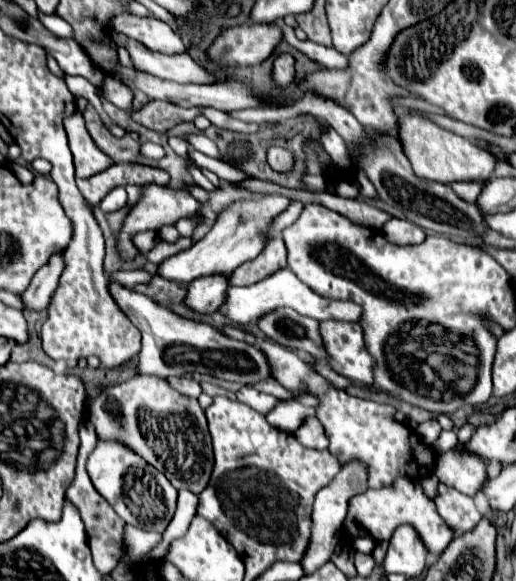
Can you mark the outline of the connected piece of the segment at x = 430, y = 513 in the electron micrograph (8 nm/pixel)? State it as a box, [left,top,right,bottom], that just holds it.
[344,477,454,553]

